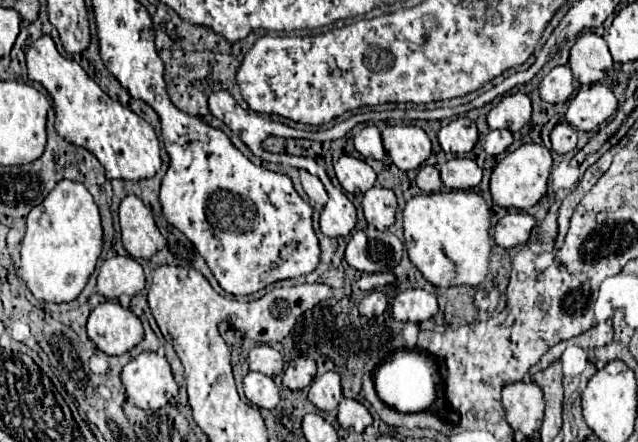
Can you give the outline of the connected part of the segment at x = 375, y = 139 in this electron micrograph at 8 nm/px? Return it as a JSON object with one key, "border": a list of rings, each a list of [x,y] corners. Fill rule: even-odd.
{"border":[[[369,124],[359,134],[355,134],[355,148],[365,158],[375,158],[375,160],[383,160],[385,158],[381,132],[379,132],[379,128],[375,124]]]}

